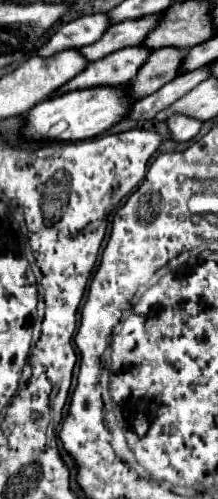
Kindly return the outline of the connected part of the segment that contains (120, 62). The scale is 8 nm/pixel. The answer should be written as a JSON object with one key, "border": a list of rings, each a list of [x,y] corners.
{"border":[[[144,44],[120,48],[96,62],[92,62],[80,76],[70,80],[60,92],[92,88],[92,86],[120,86],[136,76],[142,64],[148,60],[152,50]]]}

